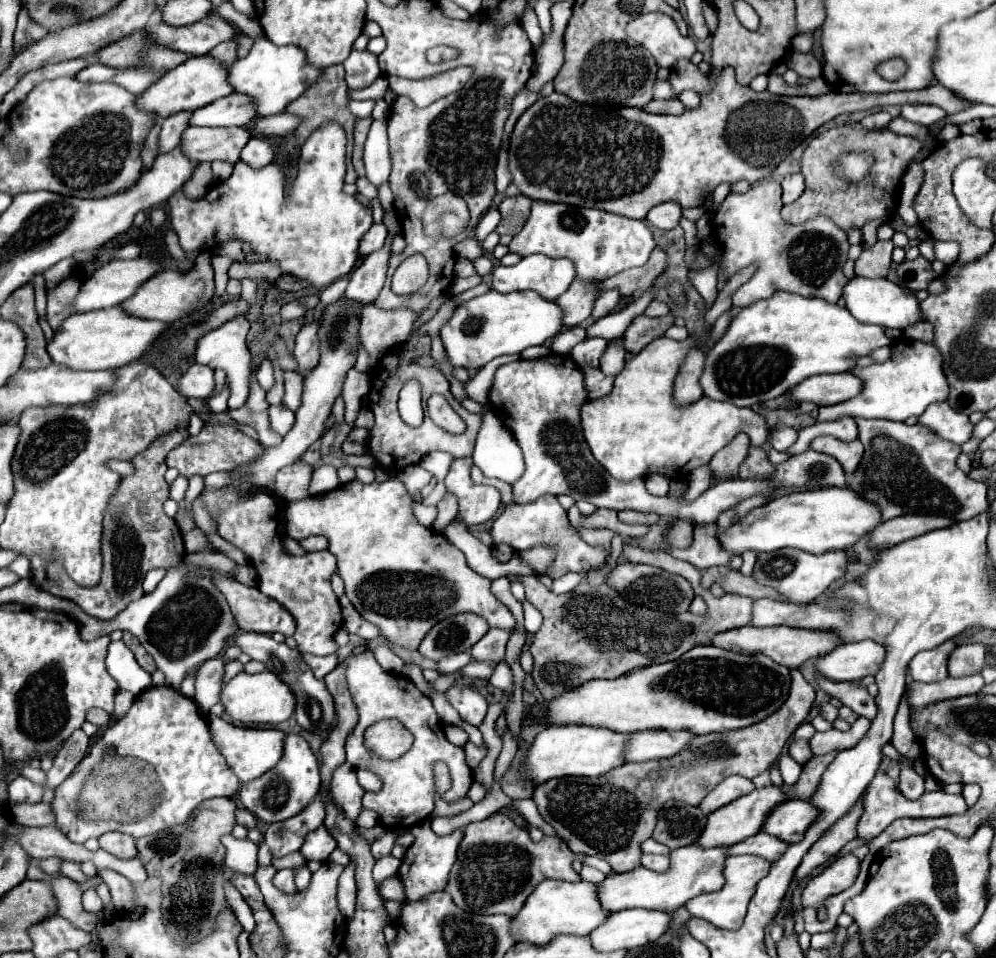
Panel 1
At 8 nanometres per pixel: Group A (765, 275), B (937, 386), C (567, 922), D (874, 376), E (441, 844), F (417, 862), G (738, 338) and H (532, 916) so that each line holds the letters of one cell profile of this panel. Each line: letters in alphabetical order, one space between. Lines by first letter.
A
B D
C H
E F
G

